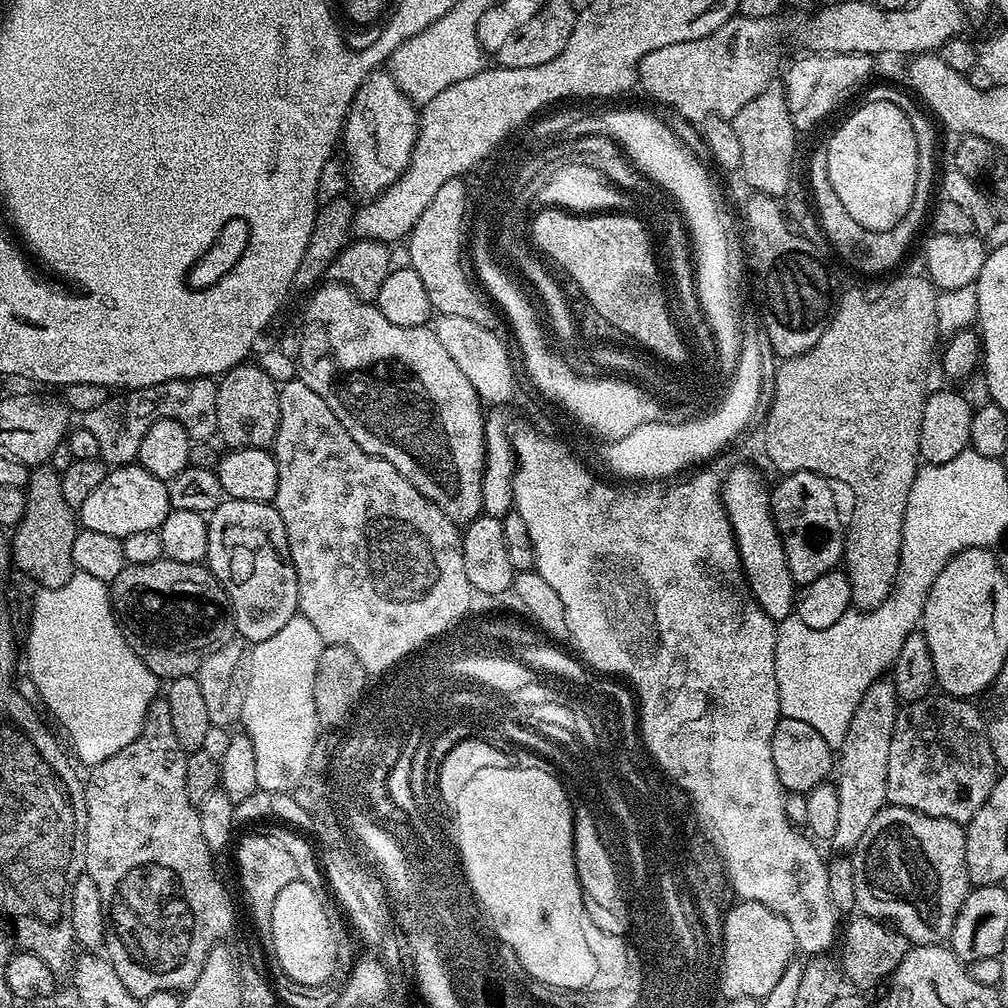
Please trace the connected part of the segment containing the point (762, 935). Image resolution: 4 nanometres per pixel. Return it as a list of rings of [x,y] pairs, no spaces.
[[[740,900],[728,909],[722,920],[722,957],[727,963],[724,985],[727,992],[732,992],[731,996],[760,995],[774,990],[778,978],[782,978],[782,966],[788,965],[786,954],[790,954],[790,950],[786,952],[780,948],[780,940],[772,940],[772,936],[768,936],[768,930],[772,930],[772,918],[778,917],[774,910],[753,900]]]

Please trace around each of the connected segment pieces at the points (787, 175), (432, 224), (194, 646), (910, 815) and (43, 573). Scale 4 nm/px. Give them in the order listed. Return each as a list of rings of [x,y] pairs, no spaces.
[[[770,86],[762,94],[758,94],[758,98],[754,98],[754,102],[746,102],[746,106],[742,106],[742,110],[738,110],[738,114],[732,119],[732,125],[735,132],[738,133],[738,142],[742,145],[739,175],[744,175],[744,180],[753,188],[751,190],[753,193],[783,197],[794,178],[792,159],[796,156],[796,136],[798,136],[798,129],[794,126],[794,122],[790,118],[790,110],[786,106],[783,87]]]
[[[426,206],[426,210],[422,210],[418,222],[414,222],[411,232],[406,237],[407,263],[418,274],[418,278],[422,278],[422,283],[426,286],[426,294],[430,297],[433,309],[437,313],[454,314],[457,318],[470,318],[470,322],[478,322],[482,326],[492,328],[497,313],[493,305],[478,291],[469,269],[464,269],[466,248],[458,241],[459,237],[460,212],[456,215],[456,224],[452,224],[442,210],[434,206]]]
[[[163,558],[145,564],[128,564],[110,584],[112,611],[126,642],[138,658],[142,658],[157,678],[171,682],[183,676],[195,676],[202,662],[214,650],[222,650],[226,642],[237,635],[236,619],[226,590],[216,581],[216,575],[204,564],[174,562]]]
[[[885,806],[876,815],[874,822],[862,834],[862,842],[851,853],[854,866],[854,894],[856,895],[856,908],[865,916],[874,916],[895,927],[897,932],[908,939],[909,945],[918,944],[944,944],[951,937],[954,930],[954,918],[958,918],[958,910],[962,910],[962,902],[966,902],[970,891],[970,883],[967,874],[966,838],[964,837],[965,825],[950,822],[950,818],[930,818],[926,814],[918,814],[914,810],[906,810],[902,806]]]
[[[51,466],[33,467],[28,473],[24,497],[26,514],[10,536],[15,571],[25,572],[41,589],[66,586],[78,570],[73,555],[78,516],[62,494],[60,473]]]

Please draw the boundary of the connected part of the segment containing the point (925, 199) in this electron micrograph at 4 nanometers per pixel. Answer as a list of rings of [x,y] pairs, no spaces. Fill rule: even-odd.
[[[907,91],[896,96],[893,105],[901,108],[906,114],[906,118],[910,118],[910,126],[914,130],[914,138],[918,146],[918,174],[916,175],[916,189],[914,190],[914,198],[910,202],[910,210],[906,210],[904,217],[889,232],[867,232],[865,228],[858,226],[858,222],[854,222],[854,218],[850,218],[850,214],[846,214],[838,194],[834,194],[834,186],[828,188],[830,180],[824,180],[824,164],[816,164],[816,168],[808,164],[806,168],[807,183],[810,184],[816,180],[816,188],[810,192],[810,200],[814,205],[814,216],[816,212],[817,218],[820,219],[820,228],[824,231],[825,238],[836,247],[837,254],[846,263],[853,264],[860,272],[889,271],[888,273],[891,273],[893,271],[891,268],[907,254],[908,247],[911,246],[912,239],[916,236],[916,231],[923,224],[925,226],[930,205],[934,200],[934,197],[932,198],[932,179],[935,181],[938,176],[938,170],[936,172],[937,125],[929,119],[925,109]]]

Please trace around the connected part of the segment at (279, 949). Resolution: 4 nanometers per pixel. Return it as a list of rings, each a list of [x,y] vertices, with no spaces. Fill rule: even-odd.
[[[297,878],[274,898],[274,946],[270,950],[278,954],[278,966],[282,966],[284,973],[310,990],[316,990],[336,972],[336,932],[320,895],[317,889],[306,886],[304,880]]]

